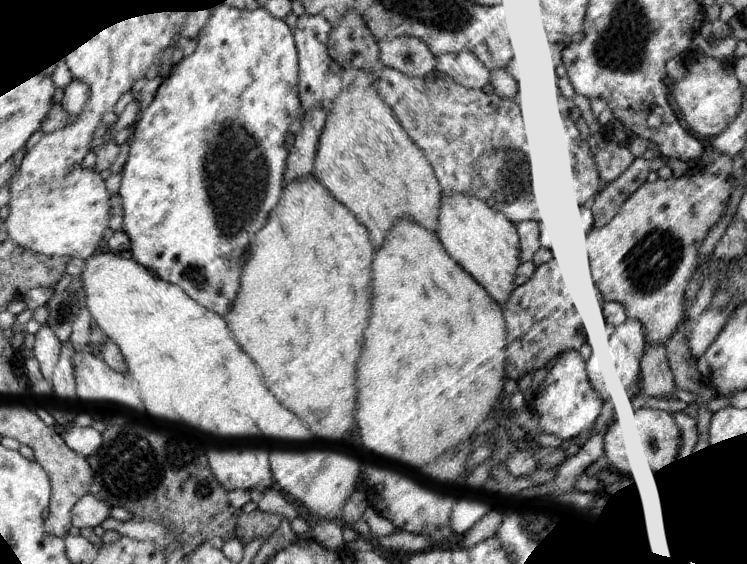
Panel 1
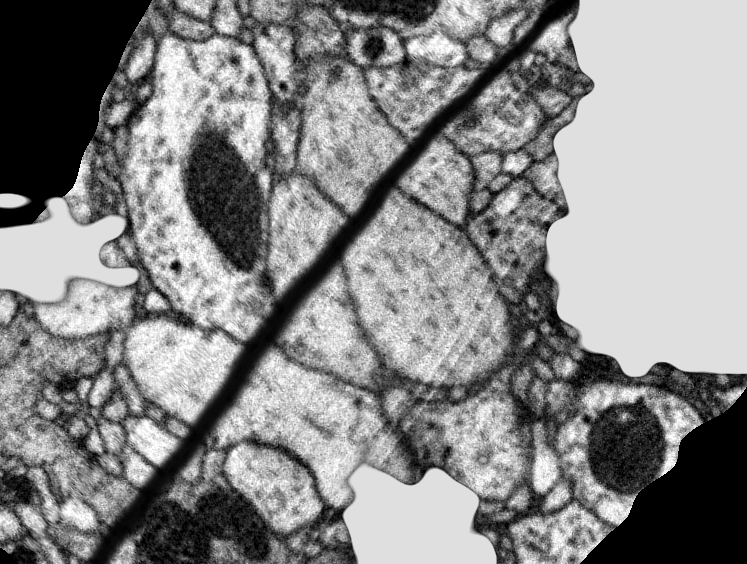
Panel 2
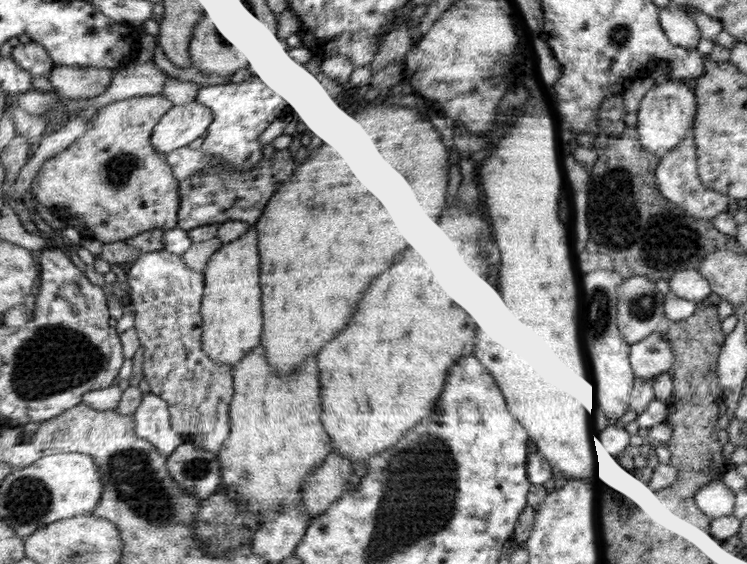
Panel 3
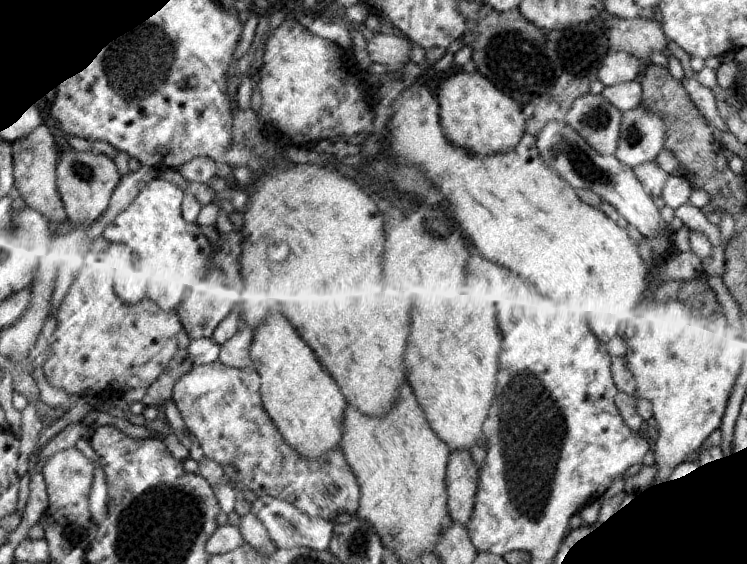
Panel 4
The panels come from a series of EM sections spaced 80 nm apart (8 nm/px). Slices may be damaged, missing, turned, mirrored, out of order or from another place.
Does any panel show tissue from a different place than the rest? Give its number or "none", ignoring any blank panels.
none

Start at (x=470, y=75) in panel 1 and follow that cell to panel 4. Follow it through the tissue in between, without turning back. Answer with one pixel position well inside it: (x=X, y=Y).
(x=289, y=526)

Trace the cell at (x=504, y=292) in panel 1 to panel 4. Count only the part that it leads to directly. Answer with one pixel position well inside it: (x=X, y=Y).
(x=301, y=396)

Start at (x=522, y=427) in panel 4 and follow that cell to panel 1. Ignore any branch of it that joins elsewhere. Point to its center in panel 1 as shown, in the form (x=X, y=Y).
(x=207, y=152)

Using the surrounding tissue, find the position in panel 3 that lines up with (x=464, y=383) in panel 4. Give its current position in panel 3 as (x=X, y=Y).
(x=374, y=419)

